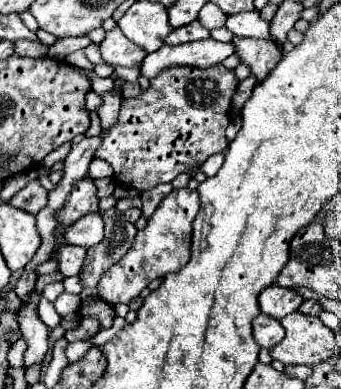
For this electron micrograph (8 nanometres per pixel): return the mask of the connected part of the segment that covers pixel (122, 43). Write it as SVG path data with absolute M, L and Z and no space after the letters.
M119 27L107 31L105 39L101 41L101 55L111 65L123 65L123 67L141 67L147 51L133 45Z

